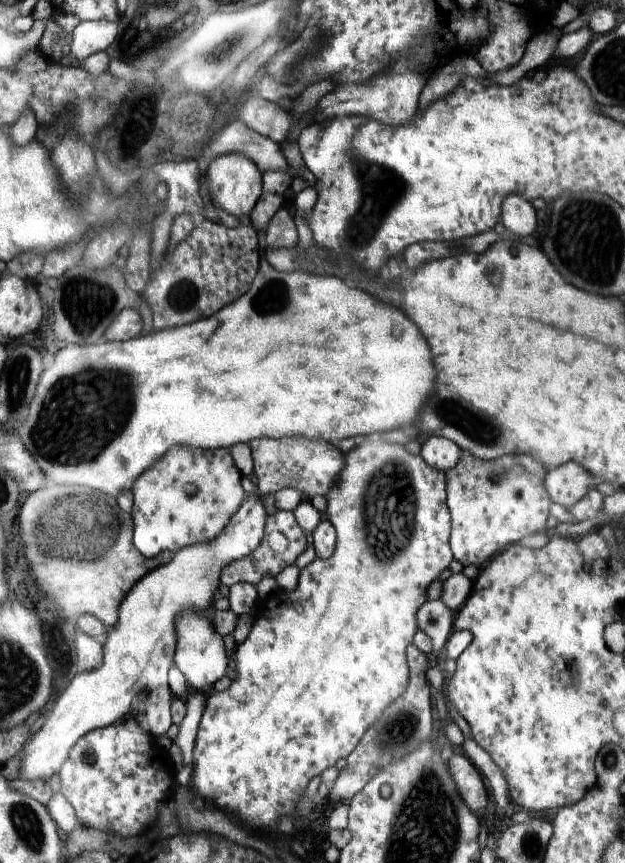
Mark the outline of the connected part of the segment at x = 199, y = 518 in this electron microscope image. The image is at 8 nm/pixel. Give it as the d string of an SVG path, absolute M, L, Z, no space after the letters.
M173 449L140 478L133 490L136 547L153 557L167 549L178 552L197 543L216 541L244 505L243 477L230 449Z

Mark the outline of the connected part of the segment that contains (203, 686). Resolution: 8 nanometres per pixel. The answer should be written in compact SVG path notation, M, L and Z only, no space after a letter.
M211 611L190 612L179 619L176 656L176 665L186 674L193 691L206 694L212 694L216 682L228 677L228 670L233 665L228 657L224 636L214 627L210 615Z

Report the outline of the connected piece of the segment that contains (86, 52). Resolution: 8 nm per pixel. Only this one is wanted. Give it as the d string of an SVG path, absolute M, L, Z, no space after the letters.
M82 21L71 36L71 58L80 65L117 42L123 26L107 21Z

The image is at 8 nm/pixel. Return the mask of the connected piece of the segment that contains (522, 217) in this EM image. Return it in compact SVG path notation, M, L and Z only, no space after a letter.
M517 195L507 198L503 204L502 212L505 230L514 236L518 236L518 238L532 235L540 222L532 204Z

